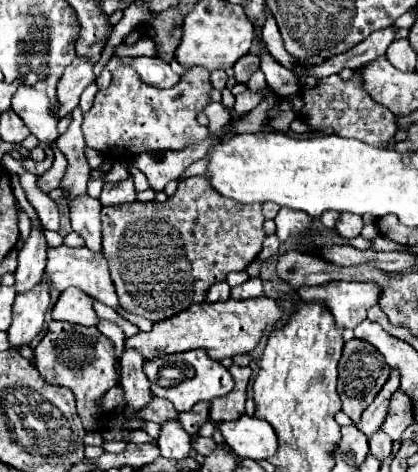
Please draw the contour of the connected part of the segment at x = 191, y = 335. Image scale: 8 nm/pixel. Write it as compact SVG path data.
M251 298L251 300L227 300L227 302L201 302L193 304L189 310L175 314L163 322L153 324L151 332L139 332L137 336L125 338L125 348L135 348L145 360L157 356L157 352L175 354L187 352L195 348L203 348L209 352L213 360L233 358L237 354L251 352L265 330L273 328L275 322L281 318L283 308L273 298Z

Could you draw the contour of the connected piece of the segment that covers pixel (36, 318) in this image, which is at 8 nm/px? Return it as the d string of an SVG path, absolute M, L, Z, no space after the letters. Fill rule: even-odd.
M43 280L39 286L19 294L13 304L13 322L7 330L7 340L13 346L9 352L19 354L21 346L29 346L41 332L43 318L49 306L49 284Z

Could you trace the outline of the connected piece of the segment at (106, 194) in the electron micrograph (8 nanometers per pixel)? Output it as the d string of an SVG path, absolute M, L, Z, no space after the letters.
M129 176L127 180L117 182L117 184L113 184L113 182L103 184L103 192L101 192L99 202L103 206L117 206L117 204L135 202L135 198L137 198L137 190L133 184L133 176Z

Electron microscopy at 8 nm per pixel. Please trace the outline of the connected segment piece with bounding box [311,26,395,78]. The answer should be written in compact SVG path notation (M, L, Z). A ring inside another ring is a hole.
M391 26L391 28L383 28L379 32L373 32L369 38L365 38L363 42L353 46L349 52L333 56L333 58L325 60L321 66L311 66L311 74L315 74L315 78L323 78L327 74L341 72L341 68L355 70L359 66L365 66L365 64L385 56L385 50L395 40L393 38L393 30L395 28Z

